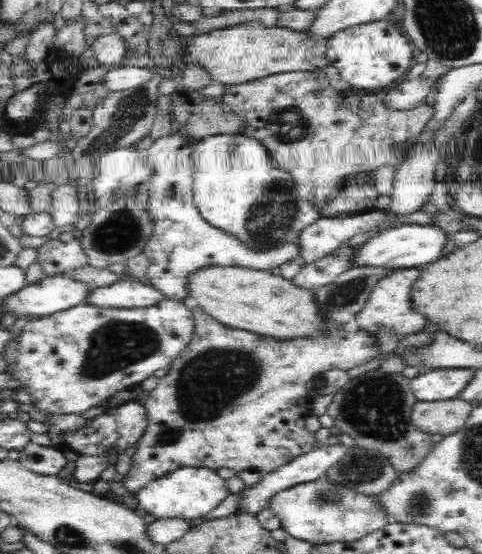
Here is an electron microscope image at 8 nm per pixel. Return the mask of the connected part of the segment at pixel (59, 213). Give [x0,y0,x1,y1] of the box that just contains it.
[48,186,80,227]

